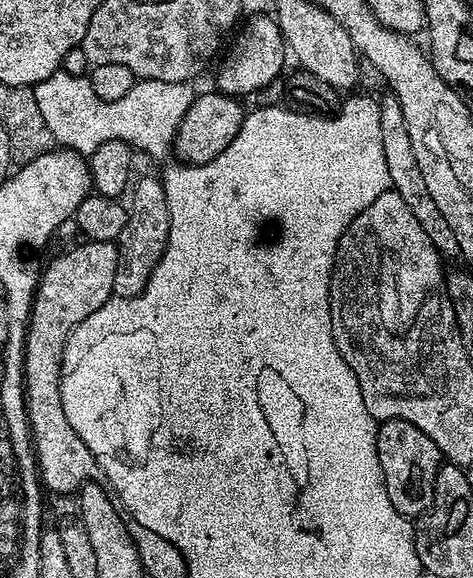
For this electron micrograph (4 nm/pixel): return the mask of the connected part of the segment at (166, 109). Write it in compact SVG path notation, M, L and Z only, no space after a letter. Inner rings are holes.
M61 70L35 85L32 93L57 145L63 146L67 140L76 138L88 142L88 136L94 134L104 136L104 142L125 140L133 149L140 151L141 148L156 156L160 152L160 140L175 141L178 126L194 99L192 87L188 82L137 79L126 98L118 98L118 102L102 102L94 94L87 75L74 77Z

